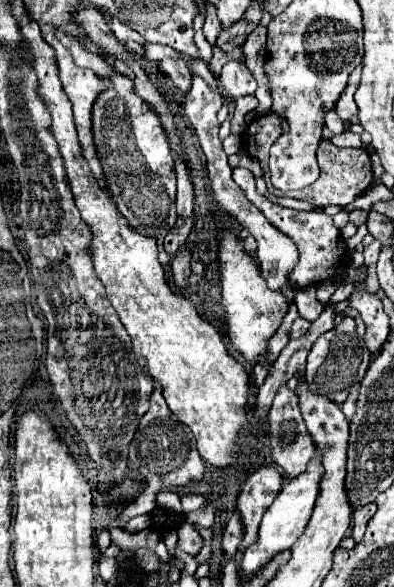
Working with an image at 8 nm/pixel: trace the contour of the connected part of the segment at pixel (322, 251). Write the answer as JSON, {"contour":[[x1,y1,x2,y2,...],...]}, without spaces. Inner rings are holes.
{"contour":[[236,167,234,169,234,181,244,189,246,197,266,215,266,219,276,227,280,229,284,235,292,237,292,241,298,245,298,251,300,251,300,261,298,265,294,267,292,275,290,275,290,281,296,283,296,287,306,287,306,285,314,285,314,283,322,283,324,279,330,279,334,275,342,275,346,273,346,267,350,263,350,255,346,253,346,245,344,245,344,237,340,235,340,231,334,227,332,223,332,217,324,215,324,213,306,213,306,211,296,211,296,209,288,209,288,207,282,207,282,205,276,205,272,201,268,201,264,195,258,193,256,189,256,181,254,181,254,175,248,171,248,169,242,169,242,167]]}

